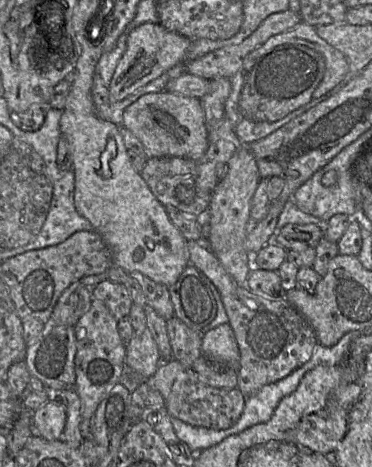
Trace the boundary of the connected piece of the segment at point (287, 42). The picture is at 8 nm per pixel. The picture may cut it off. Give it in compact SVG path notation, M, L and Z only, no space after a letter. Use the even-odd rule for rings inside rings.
M287 35L270 37L252 52L252 58L254 64L243 86L239 109L253 121L274 122L309 103L325 73L324 57L312 48L294 43Z

